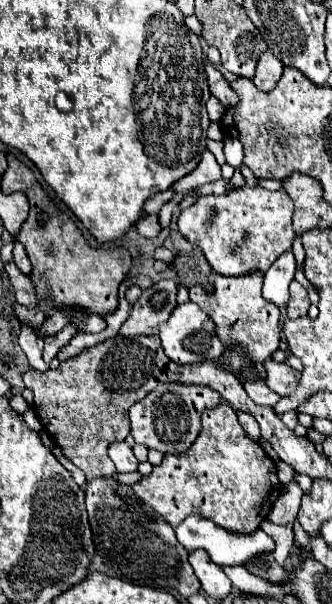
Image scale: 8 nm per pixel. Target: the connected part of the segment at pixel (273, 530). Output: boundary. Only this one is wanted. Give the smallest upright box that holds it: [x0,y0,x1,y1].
[261,518,295,566]

